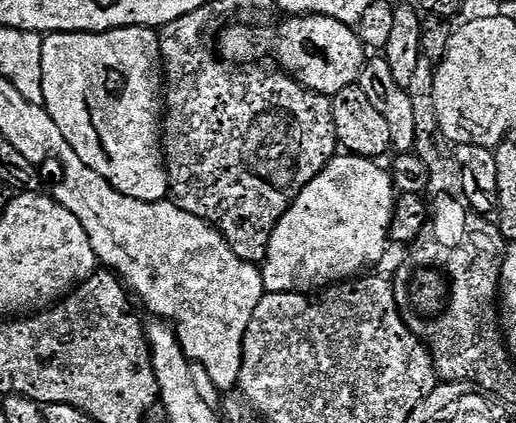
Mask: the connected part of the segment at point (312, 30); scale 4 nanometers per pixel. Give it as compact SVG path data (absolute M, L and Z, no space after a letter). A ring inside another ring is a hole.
M291 16L279 28L276 34L271 28L246 28L243 24L235 24L232 28L224 27L217 36L217 52L224 61L230 62L235 66L247 66L252 62L259 62L262 56L267 56L272 52L279 61L278 67L287 75L291 76L308 88L311 92L320 93L328 98L334 96L341 90L352 87L356 83L355 80L363 72L363 52L365 53L365 45L359 39L358 31L350 24L342 24L328 16Z

